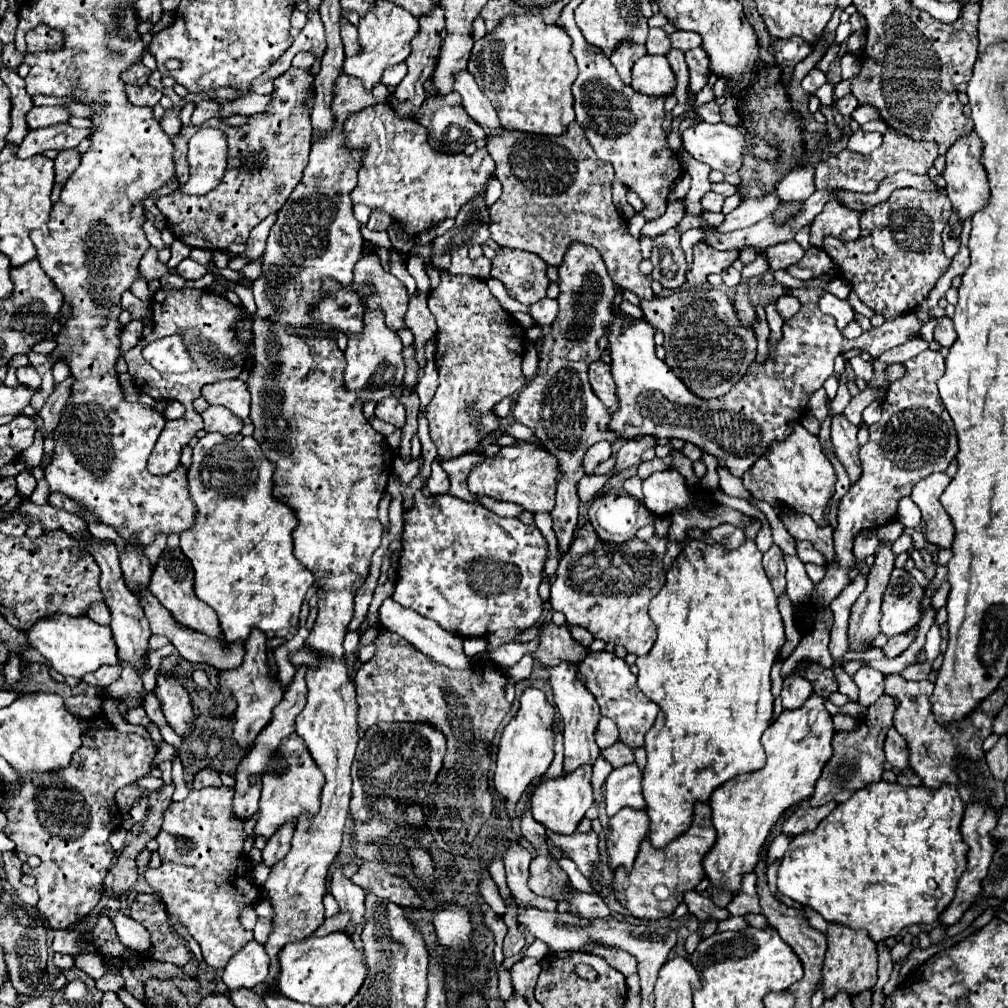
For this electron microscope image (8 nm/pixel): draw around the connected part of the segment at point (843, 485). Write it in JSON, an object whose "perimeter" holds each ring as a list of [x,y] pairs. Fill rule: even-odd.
{"perimeter":[[[822,448],[822,452],[824,452],[824,455],[833,464],[835,473],[837,475],[837,481],[835,484],[836,491],[832,499],[831,510],[830,510],[830,525],[833,528],[833,530],[835,530],[837,526],[838,502],[840,501],[840,498],[842,498],[842,496],[844,496],[844,494],[848,492],[851,482],[844,466],[838,460],[835,454],[827,452],[824,448]]]}

